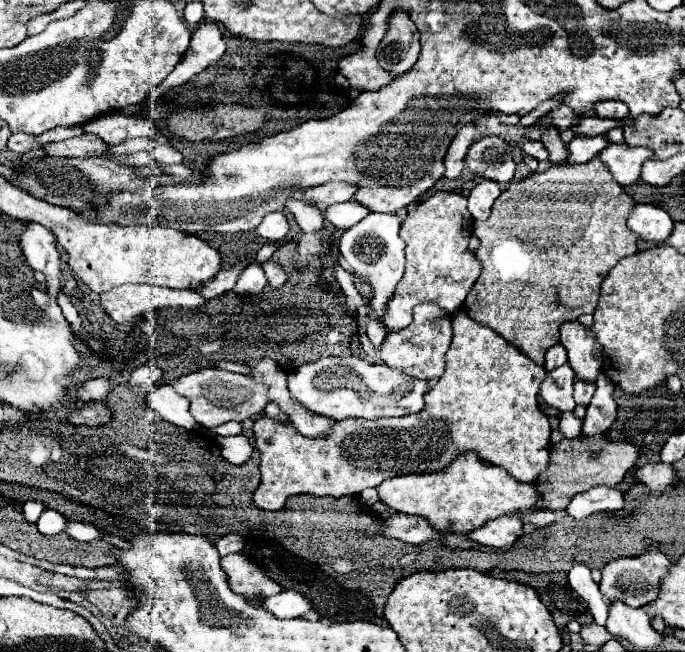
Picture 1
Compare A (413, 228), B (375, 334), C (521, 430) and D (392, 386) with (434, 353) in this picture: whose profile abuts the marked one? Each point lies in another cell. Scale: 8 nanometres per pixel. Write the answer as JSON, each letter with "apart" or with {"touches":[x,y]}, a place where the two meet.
{"A":{"touches":[412,313]},"B":{"touches":[383,340]},"C":{"touches":[446,351]},"D":{"touches":[406,373]}}

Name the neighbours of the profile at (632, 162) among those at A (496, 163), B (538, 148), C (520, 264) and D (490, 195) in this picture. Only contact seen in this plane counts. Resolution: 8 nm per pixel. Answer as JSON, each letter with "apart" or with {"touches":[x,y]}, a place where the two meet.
{"A":"apart","B":"apart","C":{"touches":[610,171]},"D":"apart"}

